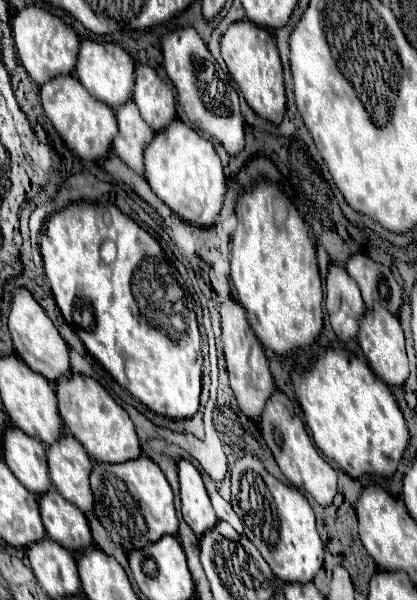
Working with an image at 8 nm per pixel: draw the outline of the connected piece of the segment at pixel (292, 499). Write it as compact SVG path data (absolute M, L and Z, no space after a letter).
M243 456L235 462L235 466L231 470L231 484L233 484L231 486L231 506L245 526L245 536L257 546L257 550L261 552L265 562L271 566L273 574L279 580L291 582L291 584L311 582L315 578L315 574L323 568L323 542L315 528L315 514L313 514L309 502L305 500L305 496L297 488L291 488L291 486L283 484L281 480L273 478L255 456Z

